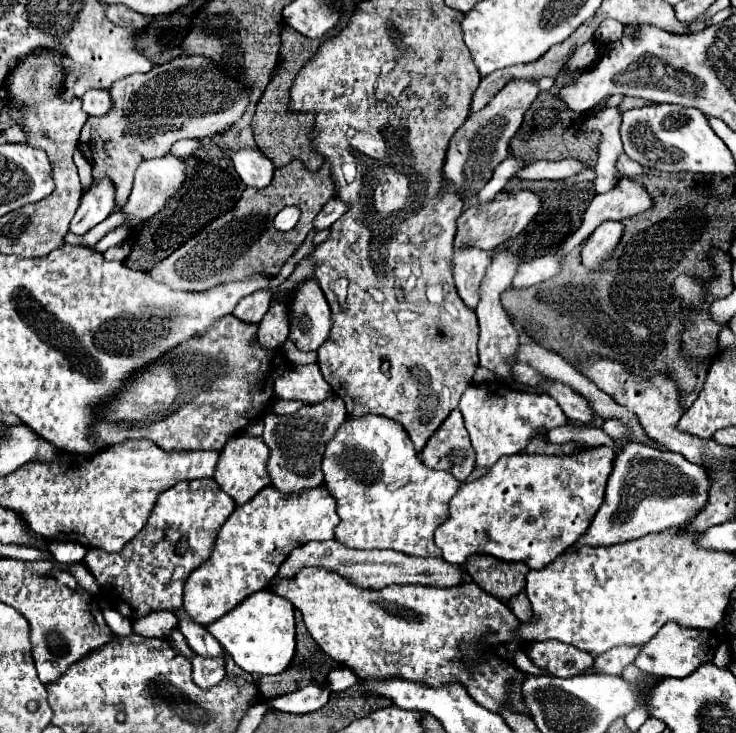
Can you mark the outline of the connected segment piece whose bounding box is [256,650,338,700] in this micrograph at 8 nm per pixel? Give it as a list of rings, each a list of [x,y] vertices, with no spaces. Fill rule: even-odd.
[[[316,650],[312,654],[296,654],[292,658],[288,670],[284,670],[278,676],[260,678],[256,684],[260,686],[262,696],[272,700],[276,696],[296,692],[310,684],[324,688],[328,684],[328,672],[334,670],[336,666],[338,664],[322,650]]]

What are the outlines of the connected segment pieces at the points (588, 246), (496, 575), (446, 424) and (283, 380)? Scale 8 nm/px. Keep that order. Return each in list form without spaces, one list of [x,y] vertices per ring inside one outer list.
[[[602,222],[580,248],[580,260],[586,270],[602,270],[624,234],[622,222]]]
[[[474,554],[464,562],[464,570],[482,590],[506,602],[512,594],[524,590],[524,578],[530,568],[524,562],[504,562],[490,554]]]
[[[452,410],[420,452],[422,462],[432,470],[448,470],[464,482],[474,470],[474,450],[460,410]]]
[[[318,364],[292,366],[274,382],[274,394],[282,400],[302,400],[318,404],[332,394]]]

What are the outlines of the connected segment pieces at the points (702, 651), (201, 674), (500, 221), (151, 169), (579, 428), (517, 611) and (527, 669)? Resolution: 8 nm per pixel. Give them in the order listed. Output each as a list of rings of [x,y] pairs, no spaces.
[[[672,622],[668,626],[664,626],[664,630],[660,630],[660,634],[656,634],[656,638],[652,638],[652,642],[648,642],[648,646],[642,646],[640,654],[636,656],[634,664],[648,674],[654,674],[658,678],[664,676],[672,676],[672,678],[684,678],[688,674],[692,674],[702,662],[714,658],[718,648],[718,638],[716,632],[702,632],[702,630],[680,630],[680,626],[672,626]]]
[[[198,654],[192,660],[192,670],[194,670],[192,680],[202,690],[208,690],[208,688],[216,686],[226,676],[224,662],[212,662],[212,658],[200,658]]]
[[[520,190],[514,194],[500,192],[494,202],[470,206],[468,210],[464,210],[464,214],[458,218],[458,232],[454,238],[454,246],[480,246],[482,250],[492,250],[504,244],[506,240],[518,236],[540,212],[540,206],[542,206],[540,196],[530,190]]]
[[[164,156],[142,162],[134,176],[134,188],[128,198],[128,206],[124,206],[124,212],[130,214],[126,222],[134,226],[152,218],[182,186],[184,178],[186,164],[182,158]]]
[[[564,424],[558,428],[552,428],[548,432],[548,440],[554,444],[564,444],[564,442],[576,442],[580,446],[588,446],[588,444],[614,444],[610,438],[606,438],[606,434],[602,432],[602,428],[596,426],[582,426],[582,424]]]
[[[520,592],[520,594],[516,594],[516,596],[512,596],[510,600],[508,600],[508,606],[510,606],[510,610],[514,612],[514,616],[518,618],[518,620],[528,620],[532,614],[532,608],[530,608],[530,602],[528,602],[528,596],[526,596],[526,592]]]
[[[522,650],[516,651],[514,654],[514,665],[519,668],[522,672],[534,674],[536,676],[540,676],[542,674],[548,674],[548,672],[538,668],[530,659],[526,656],[526,653]]]

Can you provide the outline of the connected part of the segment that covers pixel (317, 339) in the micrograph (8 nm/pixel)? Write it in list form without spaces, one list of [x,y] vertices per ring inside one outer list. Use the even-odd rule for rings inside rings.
[[[314,278],[304,280],[298,288],[290,292],[288,300],[290,334],[288,340],[296,344],[298,350],[318,350],[318,346],[328,338],[330,332],[330,306]]]

